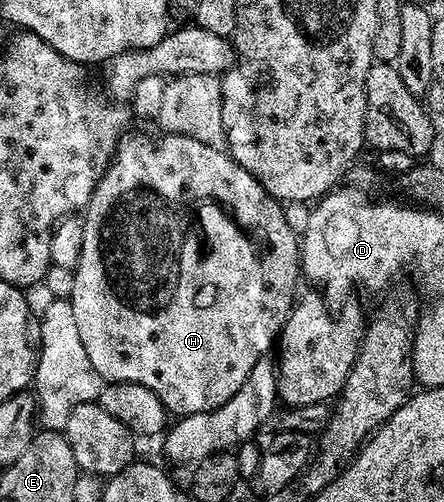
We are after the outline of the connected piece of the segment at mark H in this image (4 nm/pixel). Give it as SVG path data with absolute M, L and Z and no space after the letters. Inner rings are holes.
M165 132L158 135L157 140L152 136L132 135L125 135L124 139L120 141L119 146L116 148L116 153L113 154L112 160L108 163L108 169L102 174L102 178L90 198L88 207L82 213L84 221L82 254L80 255L80 261L71 273L71 276L73 276L70 299L72 301L72 309L74 310L74 326L78 330L78 338L82 338L82 347L85 348L86 355L90 357L90 366L94 366L94 370L98 370L98 374L102 374L102 378L106 382L113 384L118 382L138 382L138 386L146 386L150 390L154 390L154 394L158 394L158 398L162 398L162 402L169 413L175 414L177 417L202 414L222 406L222 402L230 402L230 398L234 398L234 394L238 394L238 389L242 387L242 382L246 382L250 370L254 370L254 362L258 362L258 358L269 355L273 351L279 334L284 329L286 318L292 312L294 301L298 296L298 291L296 292L296 279L299 281L302 276L300 266L301 241L298 239L297 229L296 232L292 229L292 224L288 221L287 214L280 209L283 208L281 201L275 200L251 174L246 170L242 170L242 166L238 166L238 162L234 162L223 147L215 148L214 146L208 146L203 142L198 142L195 138L183 137L182 134L178 133Z

